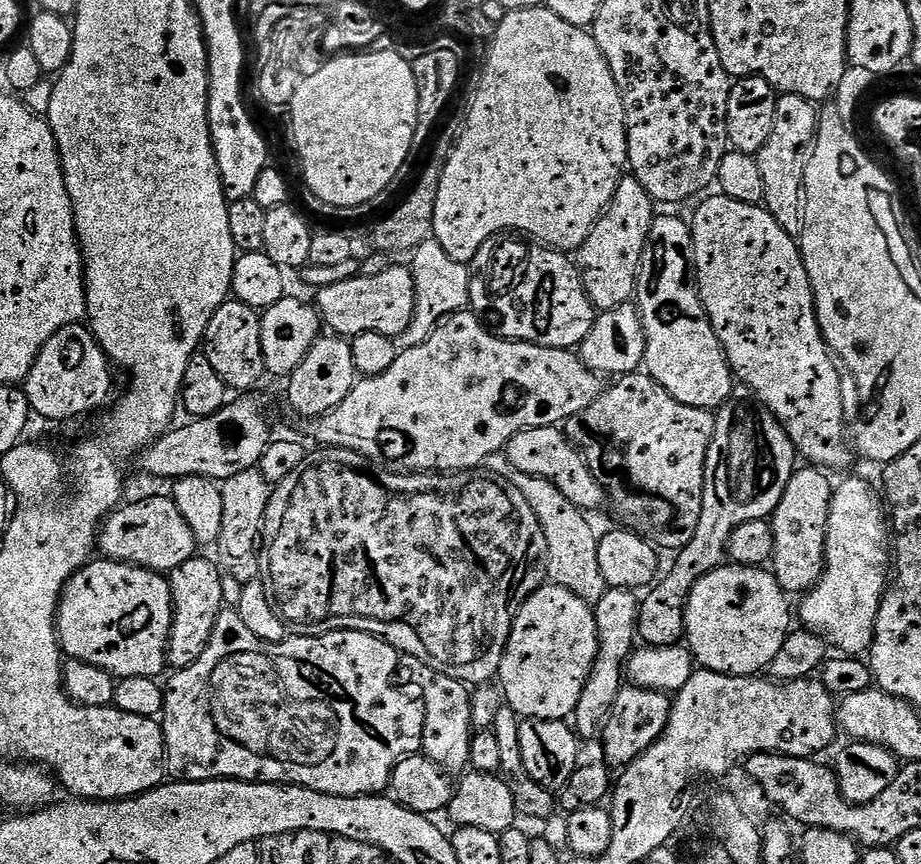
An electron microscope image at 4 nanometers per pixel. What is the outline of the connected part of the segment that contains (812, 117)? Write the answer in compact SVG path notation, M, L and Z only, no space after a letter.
M789 92L777 95L774 110L774 130L770 130L770 138L766 138L766 146L757 152L755 157L758 170L762 173L762 183L766 185L763 207L783 226L793 238L798 238L804 229L804 179L806 166L812 157L816 145L816 126L818 123L818 108L813 101Z

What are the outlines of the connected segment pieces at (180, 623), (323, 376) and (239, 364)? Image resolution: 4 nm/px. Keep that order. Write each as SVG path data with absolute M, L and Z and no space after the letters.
M197 554L175 568L167 581L172 587L172 629L168 639L168 664L179 670L202 658L202 650L206 650L210 634L214 634L214 622L218 622L218 614L226 608L226 576L215 559L207 560L203 554Z
M335 334L321 335L310 354L302 358L302 366L298 366L298 370L287 377L288 404L298 415L306 416L305 418L324 416L327 412L334 411L346 398L346 394L350 394L357 379L351 343Z
M235 298L224 301L223 306L210 318L210 326L204 335L202 355L210 358L210 366L218 373L218 378L226 382L233 393L244 394L260 379L265 379L264 359L262 358L261 313Z

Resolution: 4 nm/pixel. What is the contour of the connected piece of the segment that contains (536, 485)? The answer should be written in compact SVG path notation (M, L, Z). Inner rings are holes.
M505 451L490 454L484 464L487 471L506 478L518 487L518 490L526 495L526 506L534 510L539 518L539 524L546 534L548 544L548 577L551 583L570 590L588 603L595 604L600 601L608 587L602 577L602 570L599 569L597 548L599 537L586 520L587 515L569 502L550 481L522 474L520 470L515 469L510 464L509 456Z

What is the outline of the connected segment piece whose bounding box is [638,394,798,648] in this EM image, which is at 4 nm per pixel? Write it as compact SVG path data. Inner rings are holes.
M733 395L715 413L716 429L704 471L702 518L698 518L694 538L675 553L672 573L668 577L665 575L645 595L649 596L640 600L638 636L645 645L667 648L679 645L685 639L684 612L696 583L707 572L713 572L725 563L730 534L734 534L742 522L771 517L778 502L782 502L782 494L786 494L790 478L796 473L798 453L780 425L780 419L770 414L767 406L759 400L744 396Z

